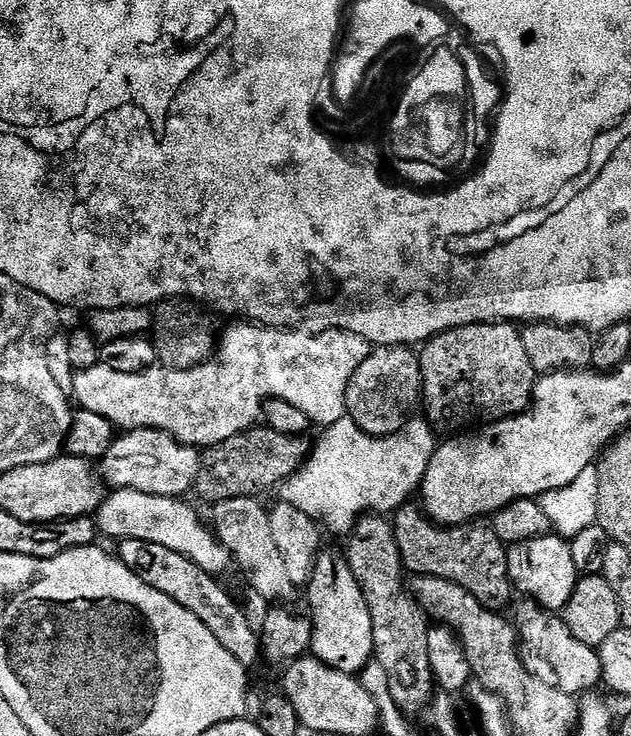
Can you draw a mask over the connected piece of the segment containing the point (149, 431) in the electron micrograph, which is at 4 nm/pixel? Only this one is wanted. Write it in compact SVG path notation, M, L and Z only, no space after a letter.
M133 428L125 431L113 441L110 451L113 487L136 488L145 496L162 494L183 497L188 494L184 492L191 493L195 489L201 473L205 471L206 460L200 457L200 452L197 445L185 443L180 437L157 428Z

